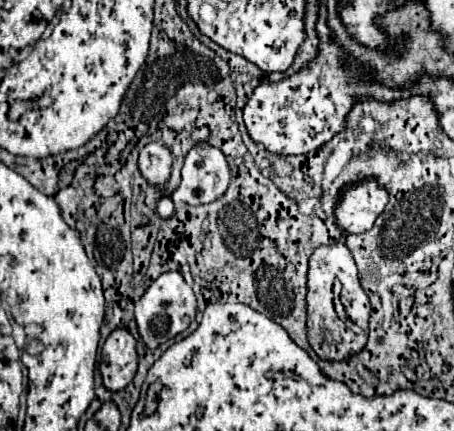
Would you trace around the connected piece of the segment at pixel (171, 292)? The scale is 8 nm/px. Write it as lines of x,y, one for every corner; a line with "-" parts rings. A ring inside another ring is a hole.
164,272
148,286
144,296
138,300
134,316
136,316
136,324
138,324
142,342
146,344
146,348
156,350
164,340
172,340
180,332
184,332
190,326
190,322
194,320
194,316
196,316
194,292
184,282
180,272

